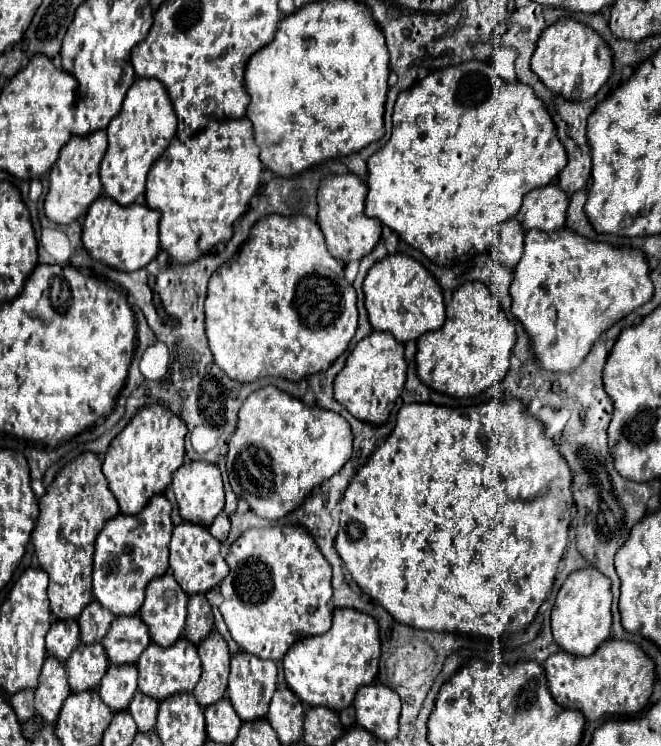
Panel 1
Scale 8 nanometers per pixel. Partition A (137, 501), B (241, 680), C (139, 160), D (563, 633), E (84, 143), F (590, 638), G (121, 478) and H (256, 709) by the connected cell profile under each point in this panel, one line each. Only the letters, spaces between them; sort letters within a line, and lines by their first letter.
A G
B H
C
D F
E

